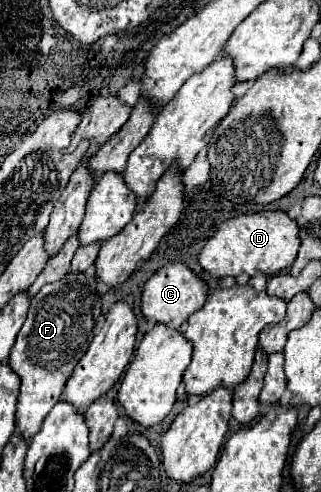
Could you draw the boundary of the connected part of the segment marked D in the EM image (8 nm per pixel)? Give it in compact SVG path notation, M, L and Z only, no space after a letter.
M268 209L260 213L238 215L238 217L224 221L218 227L218 231L202 247L198 261L208 273L216 277L224 277L224 275L238 277L242 273L252 277L256 271L274 275L294 263L298 247L300 247L298 223L294 223L294 219L286 211Z

